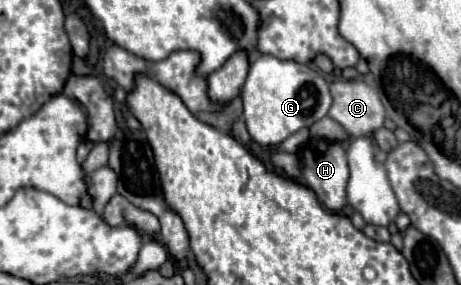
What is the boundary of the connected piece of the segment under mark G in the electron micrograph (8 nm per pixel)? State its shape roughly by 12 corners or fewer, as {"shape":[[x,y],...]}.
{"shape":[[268,54],[250,64],[244,122],[260,146],[322,120],[318,70]]}

